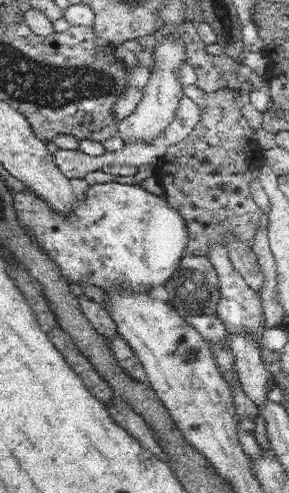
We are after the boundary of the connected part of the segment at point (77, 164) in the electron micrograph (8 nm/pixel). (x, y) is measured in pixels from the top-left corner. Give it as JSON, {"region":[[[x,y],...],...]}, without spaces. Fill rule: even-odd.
{"region":[[[59,148],[53,154],[53,159],[62,171],[62,174],[71,179],[83,178],[89,172],[98,171],[102,164],[110,164],[112,156],[104,153],[104,156],[95,158],[94,156],[84,154],[79,148],[76,150]]]}

